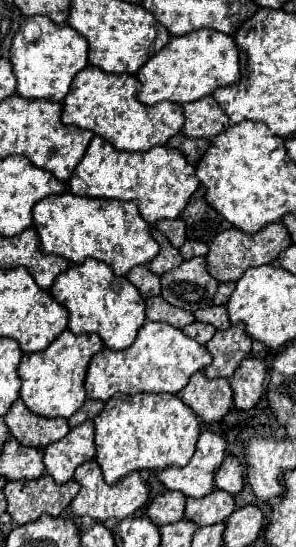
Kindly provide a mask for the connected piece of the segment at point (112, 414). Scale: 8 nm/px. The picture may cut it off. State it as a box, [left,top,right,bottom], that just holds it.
[94,393,200,483]

